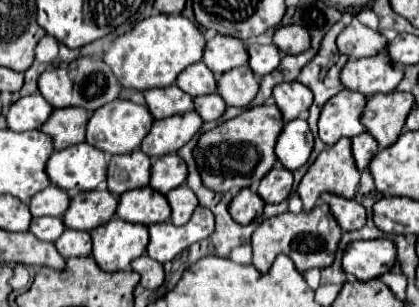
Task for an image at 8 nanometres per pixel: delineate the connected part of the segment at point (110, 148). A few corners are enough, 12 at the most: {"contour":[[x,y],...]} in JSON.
{"contour":[[118,98],[92,114],[86,142],[112,156],[140,148],[154,124]]}

